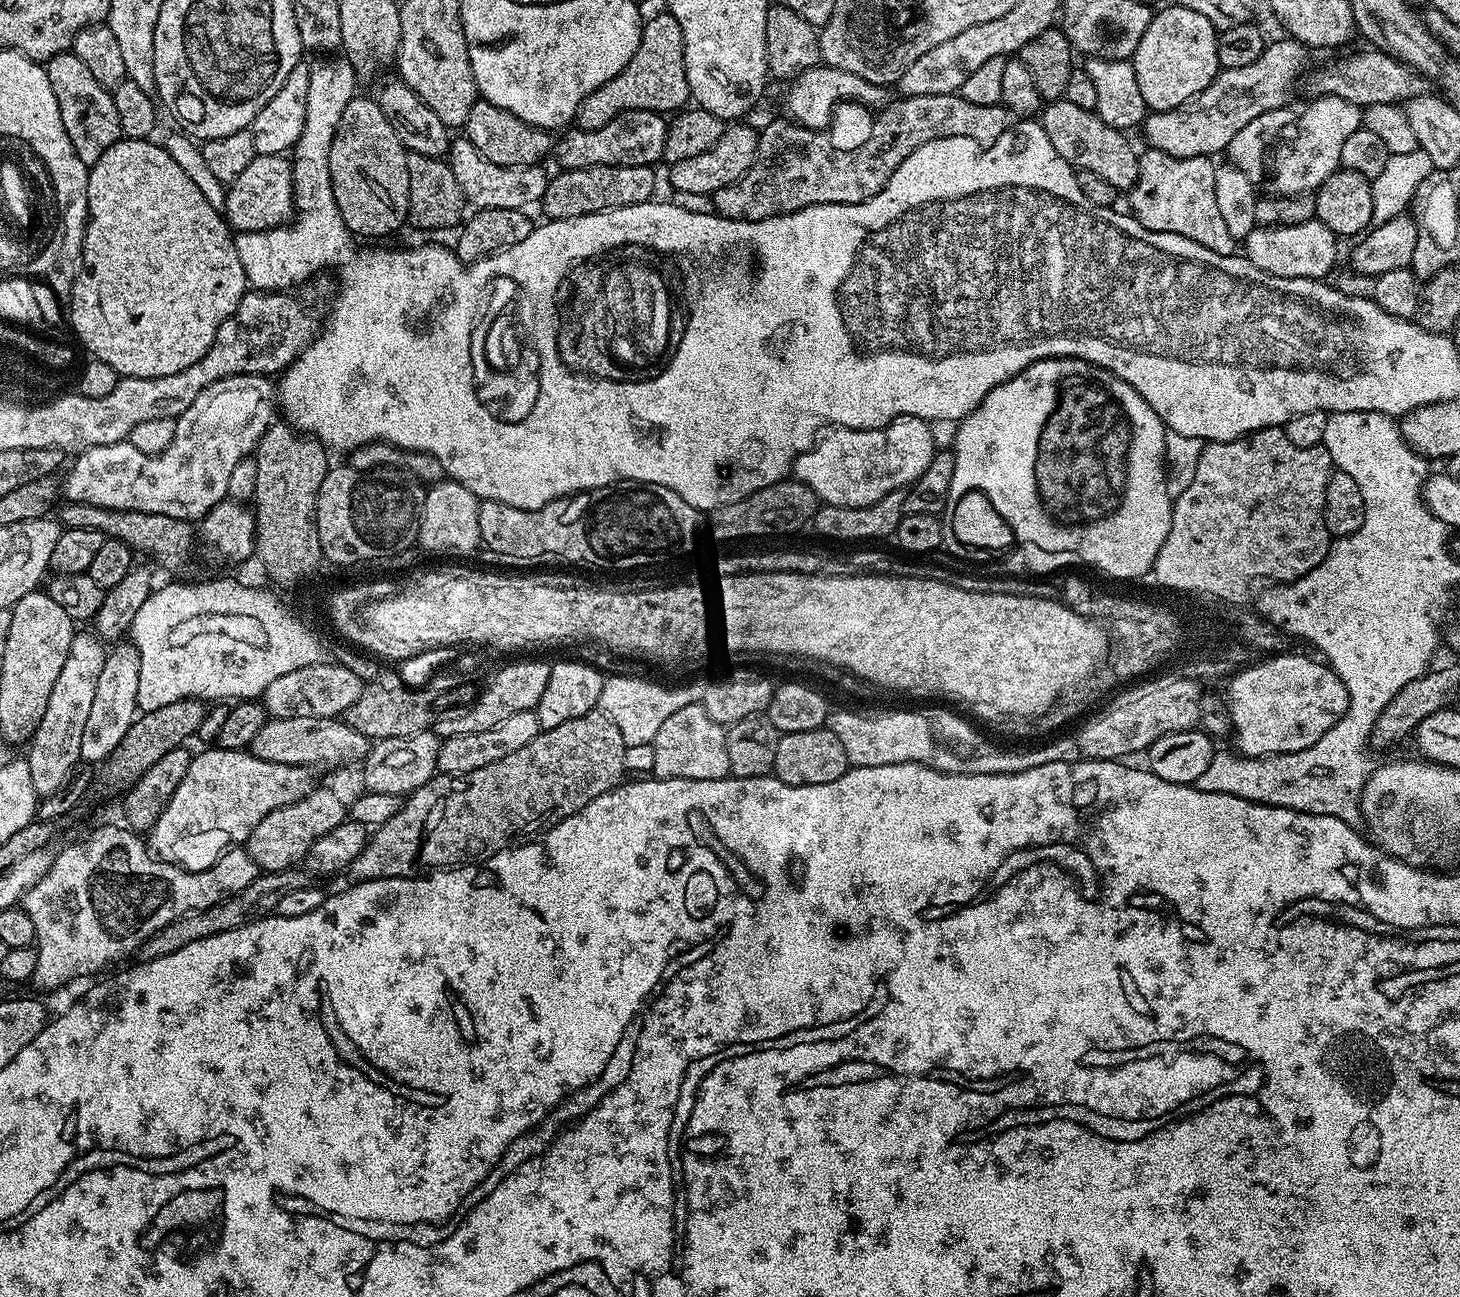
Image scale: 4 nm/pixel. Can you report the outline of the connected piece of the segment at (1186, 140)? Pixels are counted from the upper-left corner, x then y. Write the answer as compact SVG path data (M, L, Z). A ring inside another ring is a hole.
M1283 39L1276 40L1273 44L1271 41L1265 47L1262 55L1254 62L1250 62L1250 66L1238 66L1238 70L1226 68L1217 72L1210 82L1210 86L1206 86L1206 90L1202 90L1194 98L1182 102L1182 106L1178 106L1174 110L1152 112L1145 115L1142 125L1144 140L1148 143L1145 145L1149 149L1174 158L1198 158L1199 156L1212 158L1215 157L1215 152L1223 153L1227 149L1228 143L1234 138L1234 134L1238 134L1238 130L1242 130L1242 126L1254 122L1254 118L1258 118L1258 114L1266 114L1270 110L1285 107L1291 101L1288 99L1291 98L1292 91L1295 90L1296 83L1300 80L1300 75L1302 75L1302 80L1305 73L1309 71L1308 55L1310 52L1305 45L1294 39Z

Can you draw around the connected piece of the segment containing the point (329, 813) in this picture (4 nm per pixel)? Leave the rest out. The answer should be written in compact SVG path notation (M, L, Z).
M316 786L304 798L298 798L298 802L270 810L270 814L266 814L266 818L254 826L246 847L260 872L280 872L283 868L299 865L310 846L314 846L322 834L330 834L334 826L345 823L345 820L346 804L340 801L339 794Z

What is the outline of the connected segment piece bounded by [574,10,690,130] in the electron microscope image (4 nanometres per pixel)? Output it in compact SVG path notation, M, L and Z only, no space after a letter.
M666 10L643 21L638 50L626 62L624 69L606 86L598 86L594 94L582 98L576 110L575 127L579 130L602 130L620 112L646 110L661 114L676 114L689 103L688 83L684 69L684 43L678 22Z

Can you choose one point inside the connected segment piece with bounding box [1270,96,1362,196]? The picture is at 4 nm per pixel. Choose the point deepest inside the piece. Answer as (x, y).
(1321, 130)

